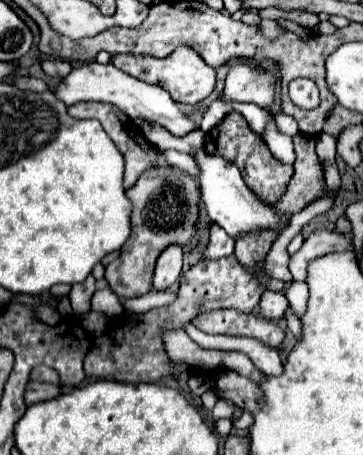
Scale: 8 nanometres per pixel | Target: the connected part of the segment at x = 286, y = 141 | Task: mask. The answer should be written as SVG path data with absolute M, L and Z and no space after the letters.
M274 122L268 126L268 130L266 130L266 134L264 134L264 140L266 140L270 152L272 152L280 162L284 162L284 164L294 164L294 158L296 158L296 156L294 156L294 148L292 148L292 138L280 134L280 132L276 130L276 124L274 124Z

